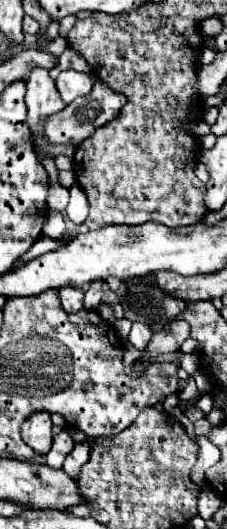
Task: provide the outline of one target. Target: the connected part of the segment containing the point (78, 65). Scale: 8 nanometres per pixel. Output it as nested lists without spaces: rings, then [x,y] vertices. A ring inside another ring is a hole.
[[[68,47],[63,54],[59,57],[59,63],[56,67],[50,70],[50,75],[53,75],[53,79],[56,79],[61,71],[73,69],[79,72],[89,73],[91,68],[87,65],[87,62],[77,51]]]

